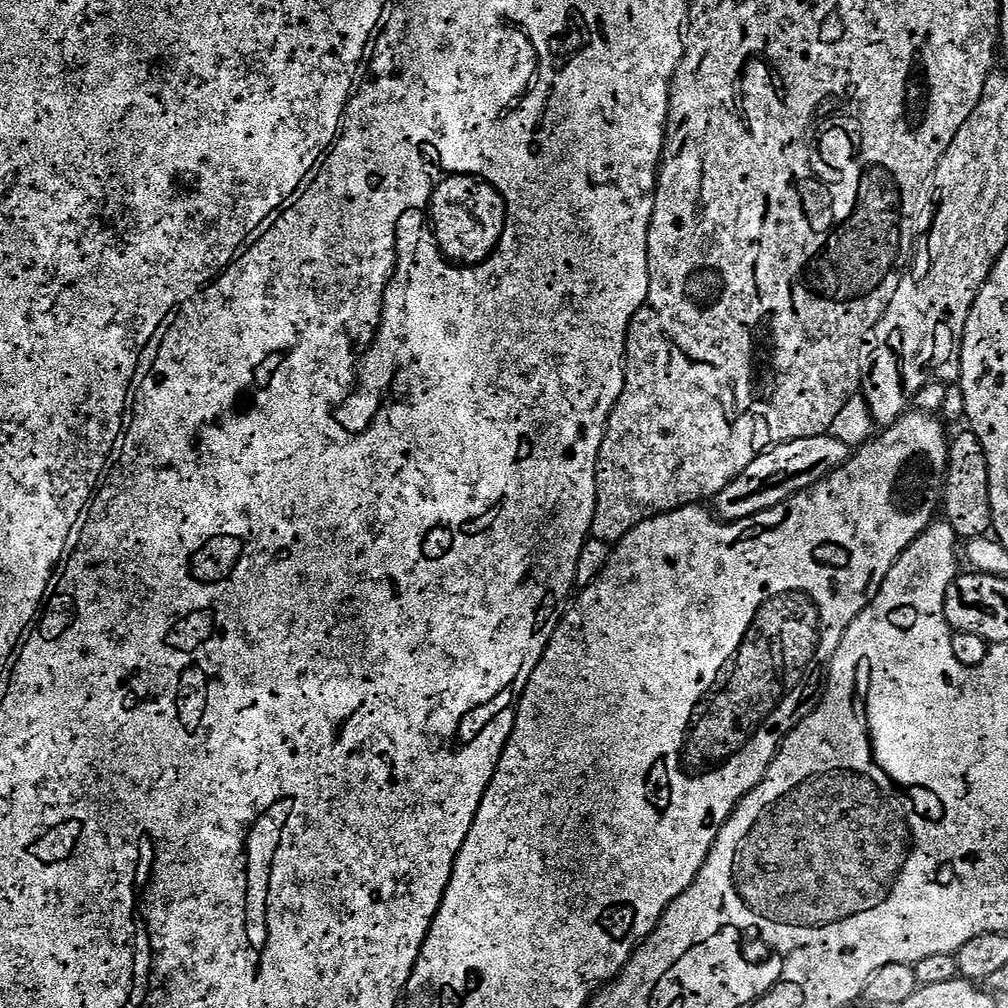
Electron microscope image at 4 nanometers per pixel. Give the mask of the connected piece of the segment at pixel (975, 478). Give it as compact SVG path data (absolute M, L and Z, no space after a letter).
M963 430L951 437L948 445L948 470L944 473L942 493L943 519L965 541L984 538L992 526L990 494L988 493L988 463L978 438L970 430Z

